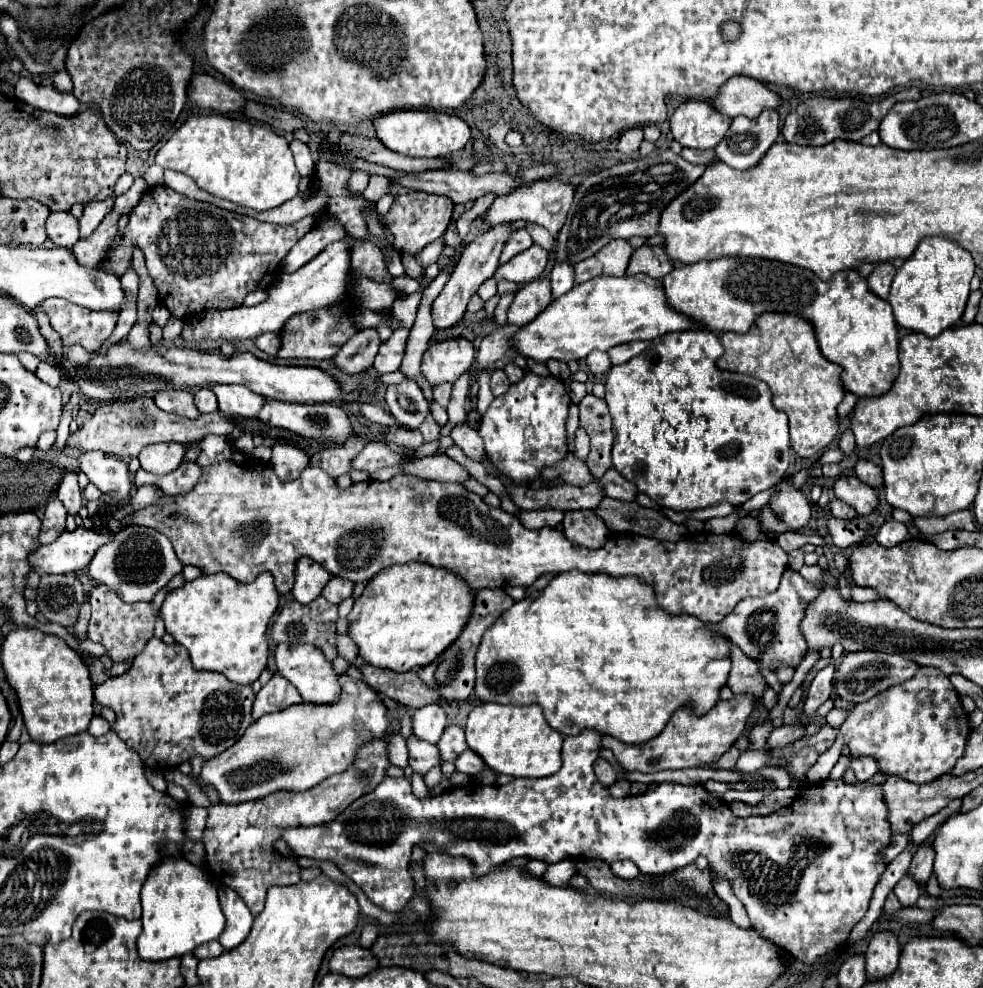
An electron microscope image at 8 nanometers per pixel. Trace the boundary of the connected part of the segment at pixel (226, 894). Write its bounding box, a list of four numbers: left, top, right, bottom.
[218,887,254,951]

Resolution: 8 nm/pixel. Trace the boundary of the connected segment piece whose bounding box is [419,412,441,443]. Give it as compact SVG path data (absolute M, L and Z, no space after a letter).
M431 412L420 426L419 431L424 437L424 443L429 443L440 436L441 427L435 422Z

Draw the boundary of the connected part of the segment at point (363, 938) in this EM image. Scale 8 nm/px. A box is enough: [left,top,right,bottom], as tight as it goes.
[358,925,378,949]

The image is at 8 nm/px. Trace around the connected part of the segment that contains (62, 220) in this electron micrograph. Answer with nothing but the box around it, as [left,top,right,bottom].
[46,211,78,249]

